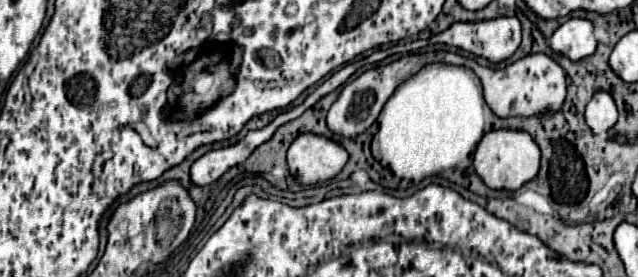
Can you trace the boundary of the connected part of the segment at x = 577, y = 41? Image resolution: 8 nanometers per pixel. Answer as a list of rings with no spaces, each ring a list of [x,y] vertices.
[[[569,19],[553,33],[549,47],[559,55],[569,57],[571,61],[581,61],[593,55],[597,49],[593,23],[587,19]]]

